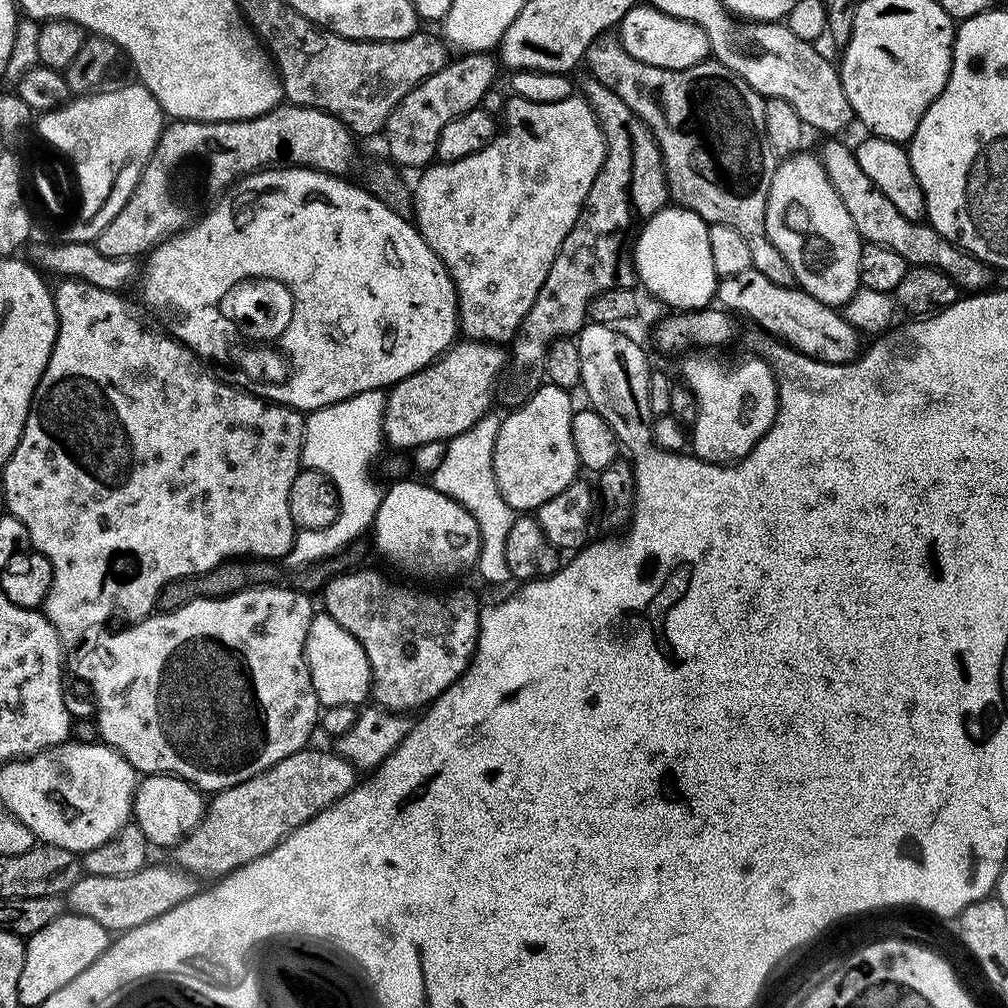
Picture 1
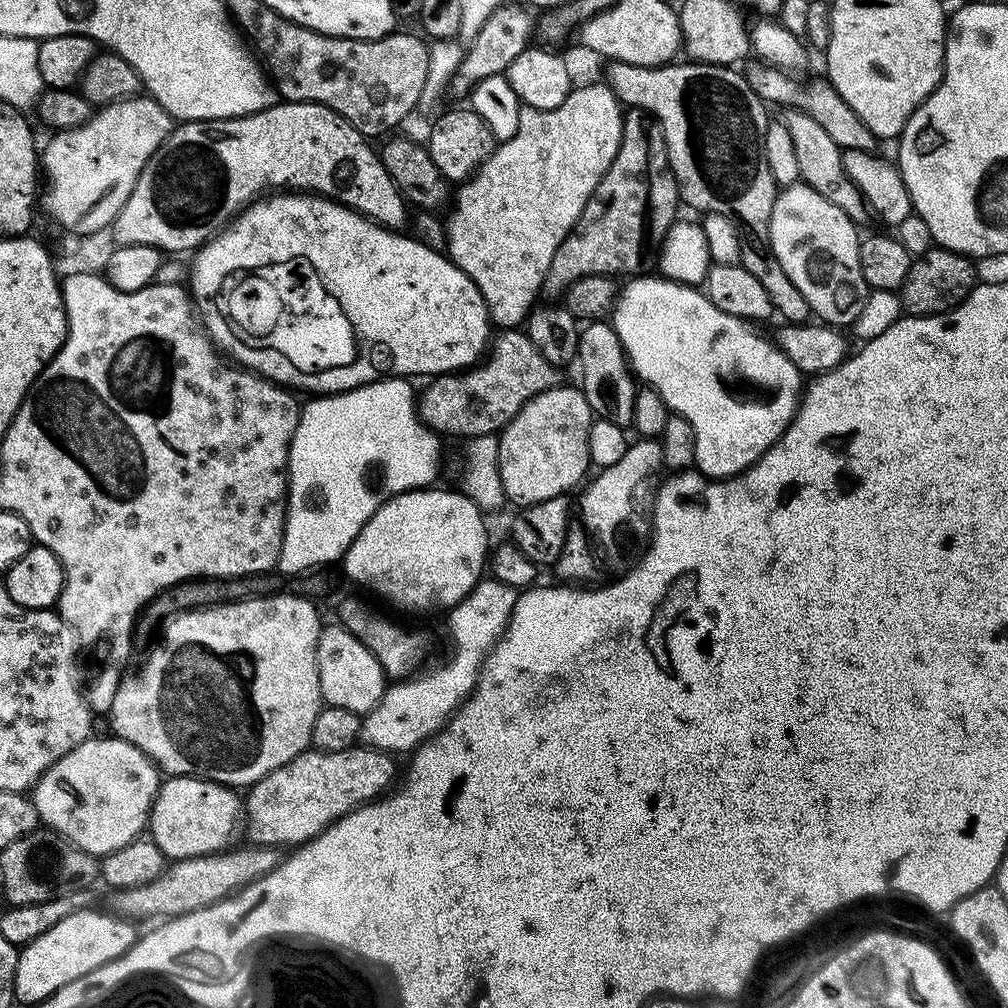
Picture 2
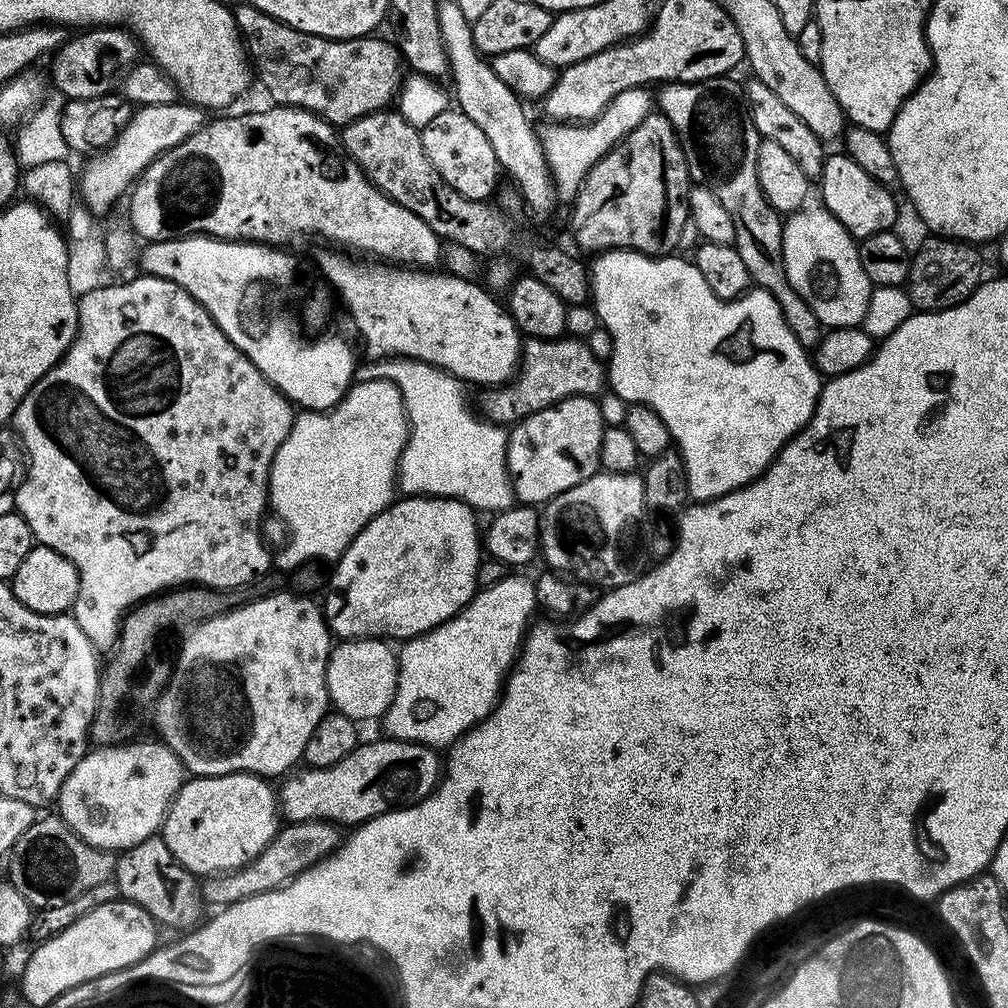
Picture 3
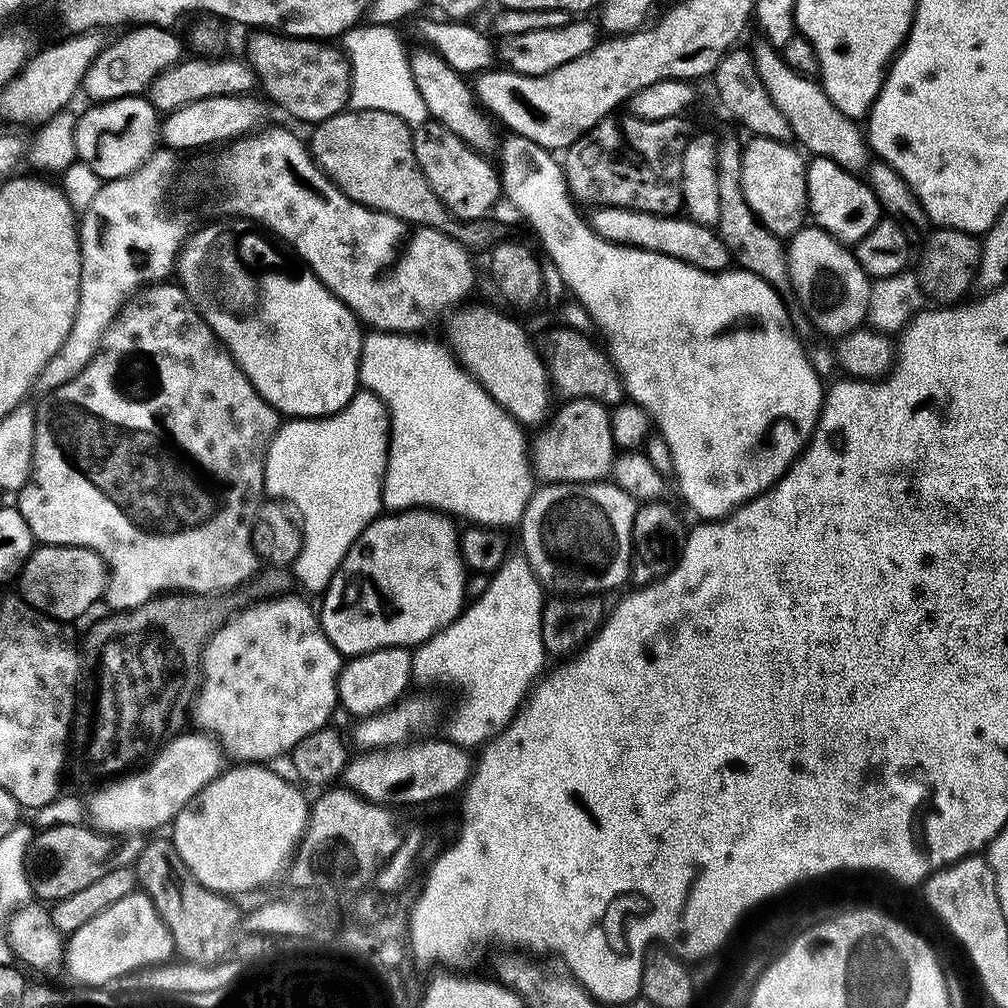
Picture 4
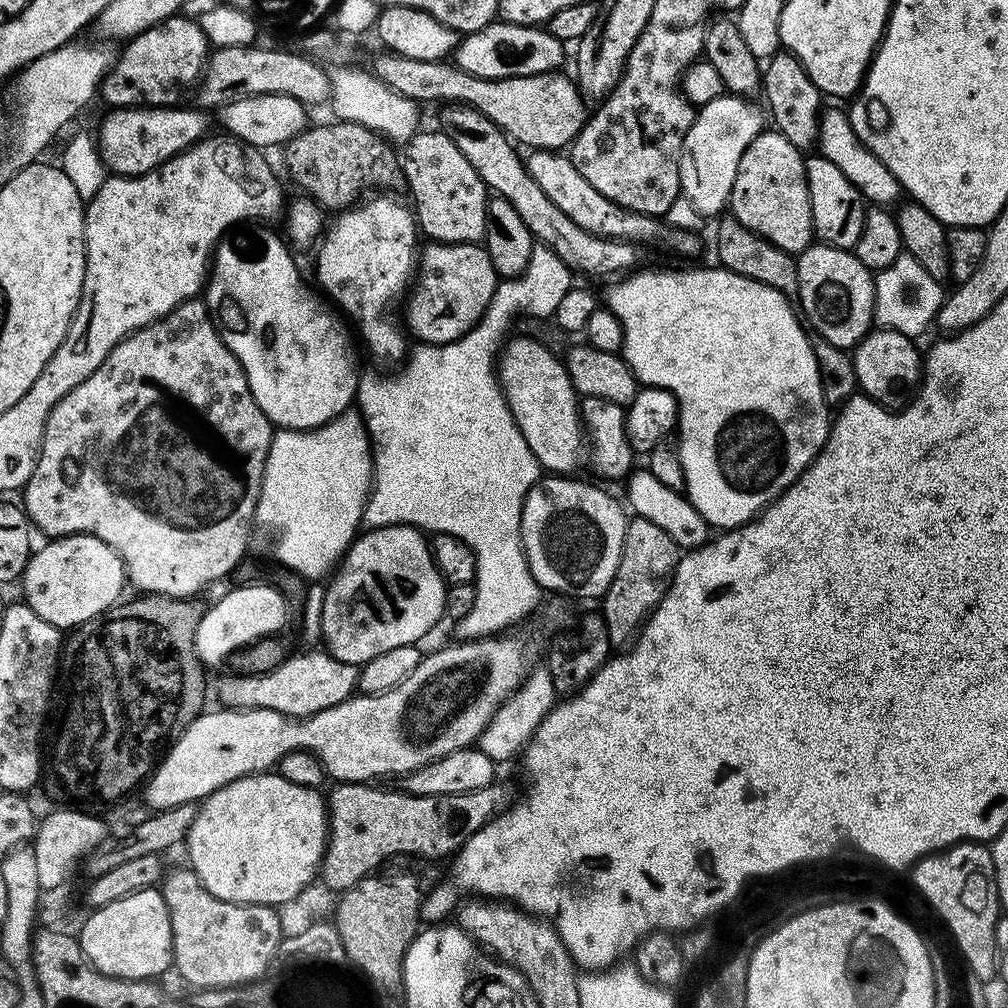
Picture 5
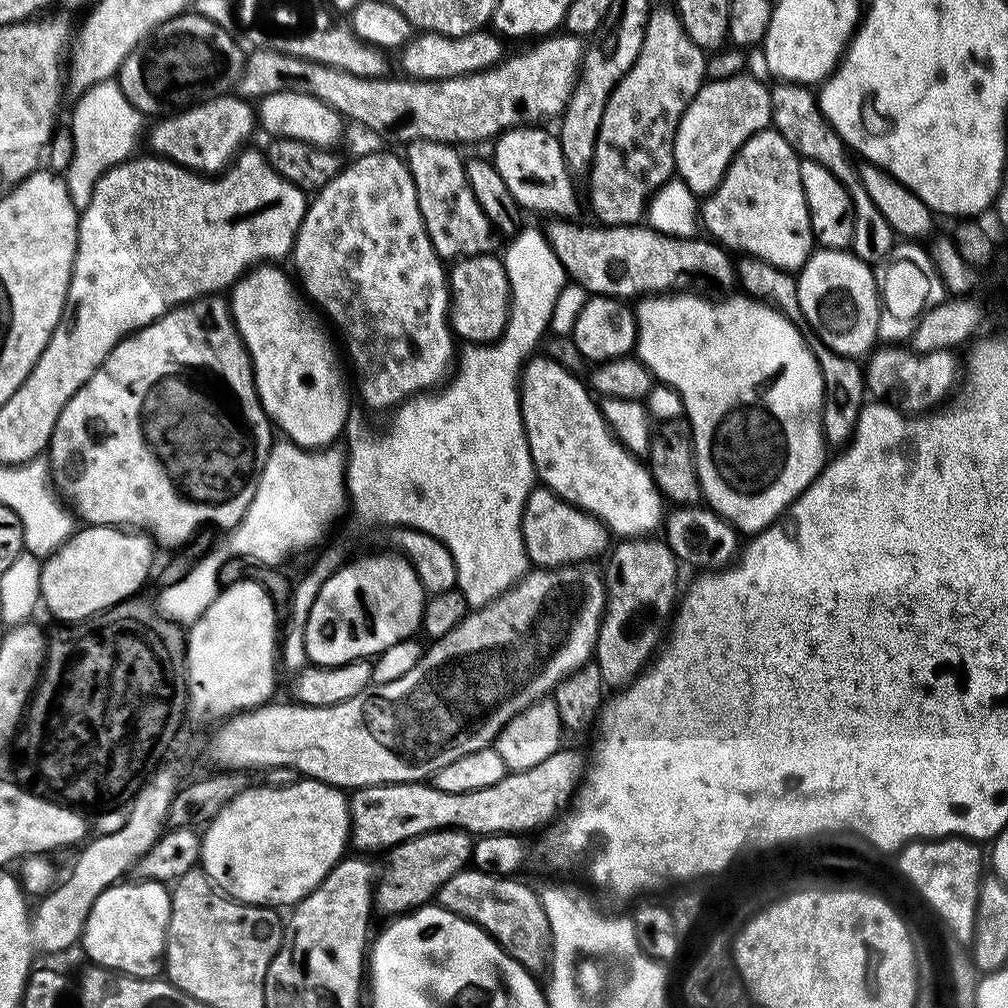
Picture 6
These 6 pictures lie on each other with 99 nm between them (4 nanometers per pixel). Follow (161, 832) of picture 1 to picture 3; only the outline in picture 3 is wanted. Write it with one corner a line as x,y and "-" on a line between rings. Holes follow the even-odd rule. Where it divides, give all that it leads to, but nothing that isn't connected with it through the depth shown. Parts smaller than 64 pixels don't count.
250,772
185,779
183,786
176,791
162,825
162,835
166,846
170,846
170,854
174,854
180,865
197,878
234,872
246,866
255,856
262,854
278,831
278,792
268,784
271,783
265,777
253,776

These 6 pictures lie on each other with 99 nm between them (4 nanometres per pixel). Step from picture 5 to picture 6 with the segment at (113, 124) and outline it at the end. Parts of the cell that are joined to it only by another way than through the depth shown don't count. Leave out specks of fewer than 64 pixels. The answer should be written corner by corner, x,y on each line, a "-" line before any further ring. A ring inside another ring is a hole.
236,94
203,100
201,104
177,110
157,119
152,129
147,129
146,140
155,155
190,168
197,174
219,174
231,165
244,144
252,136
252,127
258,124
258,116
249,101

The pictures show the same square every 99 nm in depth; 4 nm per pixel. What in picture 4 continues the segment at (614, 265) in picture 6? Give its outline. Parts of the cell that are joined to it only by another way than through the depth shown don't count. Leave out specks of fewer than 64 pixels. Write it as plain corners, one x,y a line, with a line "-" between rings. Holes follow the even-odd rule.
420,46
416,53
412,52
407,57
407,63
413,72
418,92
426,102
429,117
448,130
454,130
454,134
458,134
458,138
462,138
462,142
466,142
475,152
495,153
498,148
497,125
477,99
473,85
469,81
467,84
464,81
467,79
461,73
455,72
437,52
427,46

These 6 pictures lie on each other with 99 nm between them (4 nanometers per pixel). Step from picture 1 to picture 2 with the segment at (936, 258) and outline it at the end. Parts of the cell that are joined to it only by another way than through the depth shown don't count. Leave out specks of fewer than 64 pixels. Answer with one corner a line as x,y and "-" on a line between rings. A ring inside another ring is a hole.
789,108
783,113
782,123
786,130
790,130
790,139
794,141
794,155
798,157
798,170
800,180
809,184
822,198
834,202
842,214
846,214
856,225
863,225
863,220
870,216
870,209
864,202
864,195
850,182
846,170
842,166
844,153
842,149
826,134
826,129
822,127
822,122
814,122
808,112
802,112
799,108

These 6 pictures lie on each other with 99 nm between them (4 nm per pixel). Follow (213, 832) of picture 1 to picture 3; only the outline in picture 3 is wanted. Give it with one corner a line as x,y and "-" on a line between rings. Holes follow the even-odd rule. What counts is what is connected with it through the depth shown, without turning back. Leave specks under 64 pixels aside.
379,739
373,744
361,743
334,766
305,767
304,772
292,774
297,776
289,775
278,788
278,808
283,819
294,824
326,820
337,826
359,826
383,812
401,807
407,800
419,802
429,796
442,779
441,753
425,744

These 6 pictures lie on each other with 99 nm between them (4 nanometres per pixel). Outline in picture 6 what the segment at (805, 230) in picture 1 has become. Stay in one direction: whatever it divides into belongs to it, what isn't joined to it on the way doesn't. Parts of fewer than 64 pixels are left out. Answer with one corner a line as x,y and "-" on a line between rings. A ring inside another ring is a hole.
816,250
800,269
796,285
804,320
810,322
810,326
818,334
818,338
826,342
826,346
843,356
857,358
873,351
880,334
882,309
876,273
867,263
848,250

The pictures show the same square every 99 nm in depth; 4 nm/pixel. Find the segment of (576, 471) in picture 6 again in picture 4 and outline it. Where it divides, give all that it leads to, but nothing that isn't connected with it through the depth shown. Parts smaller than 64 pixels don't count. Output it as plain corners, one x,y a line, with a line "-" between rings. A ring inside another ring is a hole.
471,304
457,307
451,313
447,343
464,369
484,387
494,402
498,402
498,406
502,406
502,410
511,414
517,424
543,425
553,407
554,389
541,349
532,345
527,330
518,321
484,304

